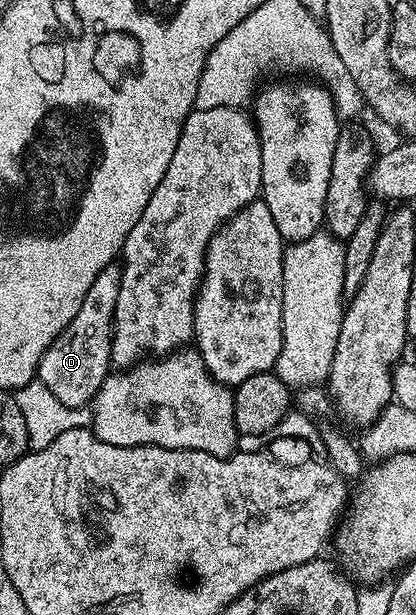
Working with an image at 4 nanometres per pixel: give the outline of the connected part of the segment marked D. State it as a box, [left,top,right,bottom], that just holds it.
[38,266,119,407]

